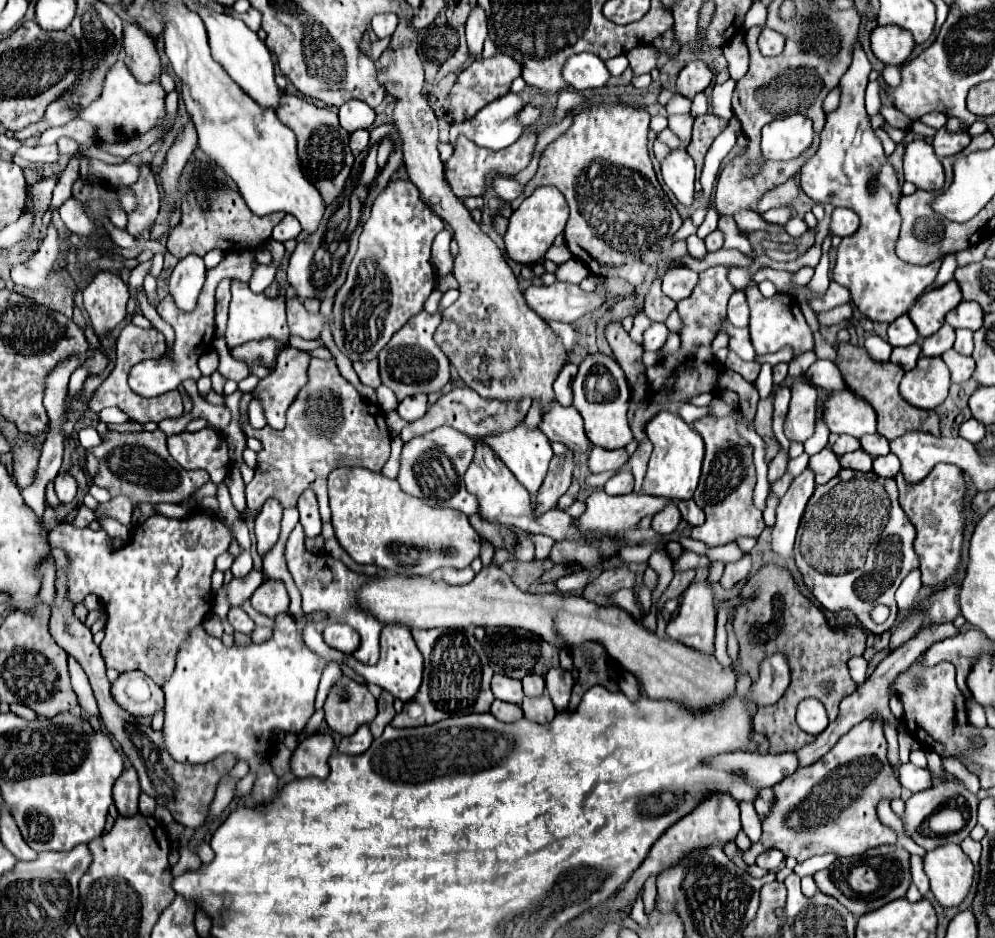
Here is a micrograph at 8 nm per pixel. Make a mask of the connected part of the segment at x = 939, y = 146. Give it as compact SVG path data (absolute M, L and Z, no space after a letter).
M945 128L937 130L937 134L933 138L933 148L939 158L959 154L967 144L969 144L967 132L947 132Z

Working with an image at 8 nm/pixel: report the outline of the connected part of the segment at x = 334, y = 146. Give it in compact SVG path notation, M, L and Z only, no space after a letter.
M283 94L281 106L277 106L277 116L297 136L297 152L305 176L313 180L313 184L323 196L323 202L331 204L341 194L353 166L353 154L349 150L349 132L341 130L339 118L333 110L319 108L313 102L307 102L305 98L293 94Z

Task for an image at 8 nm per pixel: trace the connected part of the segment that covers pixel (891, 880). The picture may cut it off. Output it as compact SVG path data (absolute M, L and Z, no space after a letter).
M877 846L859 858L839 858L829 868L815 872L813 878L823 894L837 898L853 916L863 916L905 896L911 884L909 852L901 846Z

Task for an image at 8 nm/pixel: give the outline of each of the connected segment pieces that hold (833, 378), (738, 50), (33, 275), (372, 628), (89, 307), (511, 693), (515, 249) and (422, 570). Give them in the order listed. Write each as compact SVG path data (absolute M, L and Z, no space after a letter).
M817 360L811 364L811 368L807 372L809 372L811 382L817 388L823 388L827 392L827 396L845 390L845 382L841 378L841 372L831 360Z
M743 34L735 35L725 46L721 46L721 50L729 62L731 78L741 80L747 74L747 64L749 64L749 53L744 43Z
M49 228L47 233L41 250L33 258L29 258L29 262L15 264L11 268L11 278L15 284L27 288L41 288L47 282L51 266L59 256L59 234L53 228Z
M297 524L287 538L285 558L287 558L287 568L295 580L295 586L299 588L303 596L303 612L311 614L315 610L323 610L329 614L329 618L343 620L345 624L349 624L361 636L361 646L353 652L353 658L357 658L363 664L375 664L379 660L379 632L383 624L377 618L373 618L369 612L361 610L355 600L355 590L361 588L369 578L351 572L341 560L331 558L327 552L321 552L321 554L307 552L303 546L303 526L301 524Z
M99 272L83 290L85 310L99 338L109 334L127 316L129 290L113 272Z
M497 674L491 680L491 690L493 690L493 694L495 694L497 700L513 702L513 704L521 704L523 702L521 682L515 680L515 678L507 678L503 674Z
M539 186L535 192L521 202L521 206L509 218L509 230L505 234L505 248L511 260L519 264L535 264L551 248L557 234L563 232L569 218L569 206L565 196L555 186Z
M335 468L329 474L329 506L333 512L333 528L343 550L359 564L374 564L407 576L429 576L437 568L467 568L479 556L479 534L463 512L453 508L433 508L423 500L405 494L397 480L385 478L367 468Z

